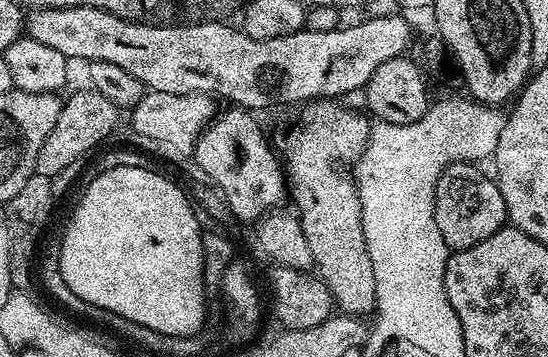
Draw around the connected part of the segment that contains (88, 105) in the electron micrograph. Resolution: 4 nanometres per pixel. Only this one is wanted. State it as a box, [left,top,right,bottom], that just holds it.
[36,90,119,178]

